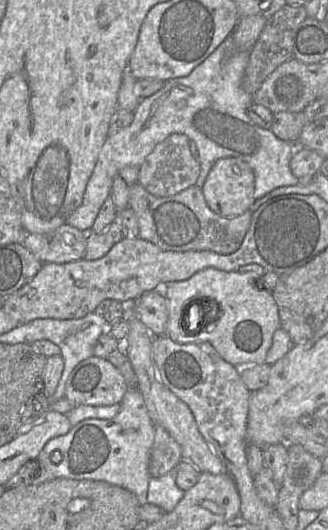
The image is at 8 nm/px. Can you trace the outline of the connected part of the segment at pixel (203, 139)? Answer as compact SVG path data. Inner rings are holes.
M230 35L203 62L196 66L189 75L169 79L163 87L151 96L141 99L134 113L130 126L111 132L101 150L87 183L83 201L67 218L66 223L81 231L91 230L99 210L106 198L111 195L114 178L127 166L140 167L155 146L173 133L187 135L195 142L200 163L200 173L195 186L202 188L207 175L214 163L225 157L239 158L250 165L255 177L254 198L262 198L273 189L282 186L292 186L299 180L290 170L290 160L296 145L276 137L270 129L256 125L248 115L248 109L253 103L251 94L242 87L242 78L249 60L250 51L239 51L234 47Z

